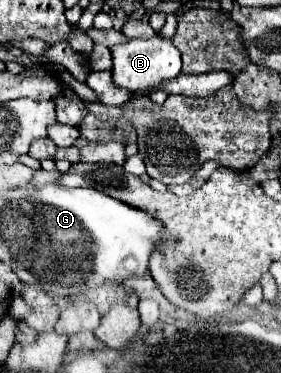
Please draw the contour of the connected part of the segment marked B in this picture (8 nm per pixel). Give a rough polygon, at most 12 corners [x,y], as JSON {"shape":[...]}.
{"shape":[[161,34],[115,44],[115,84],[131,92],[181,72],[181,52]]}

